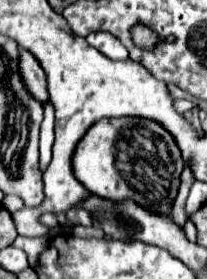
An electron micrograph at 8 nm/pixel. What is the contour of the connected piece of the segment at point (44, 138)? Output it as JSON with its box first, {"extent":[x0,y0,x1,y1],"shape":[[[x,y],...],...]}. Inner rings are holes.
{"extent":[39,101,53,171],"shape":[[[51,101],[45,105],[45,119],[41,123],[41,143],[39,143],[39,149],[41,149],[41,171],[47,169],[49,161],[51,161],[51,147],[53,147],[53,105]]]}

